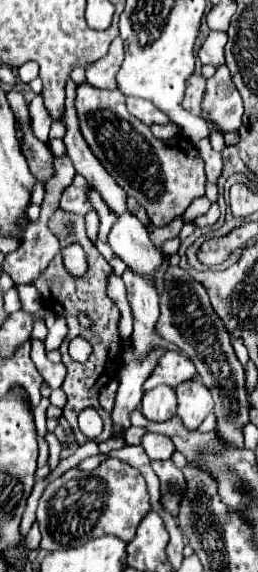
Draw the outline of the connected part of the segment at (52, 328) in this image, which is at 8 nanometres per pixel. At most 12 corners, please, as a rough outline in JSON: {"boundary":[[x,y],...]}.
{"boundary":[[46,315],[46,349],[58,349],[68,327],[66,319]]}

